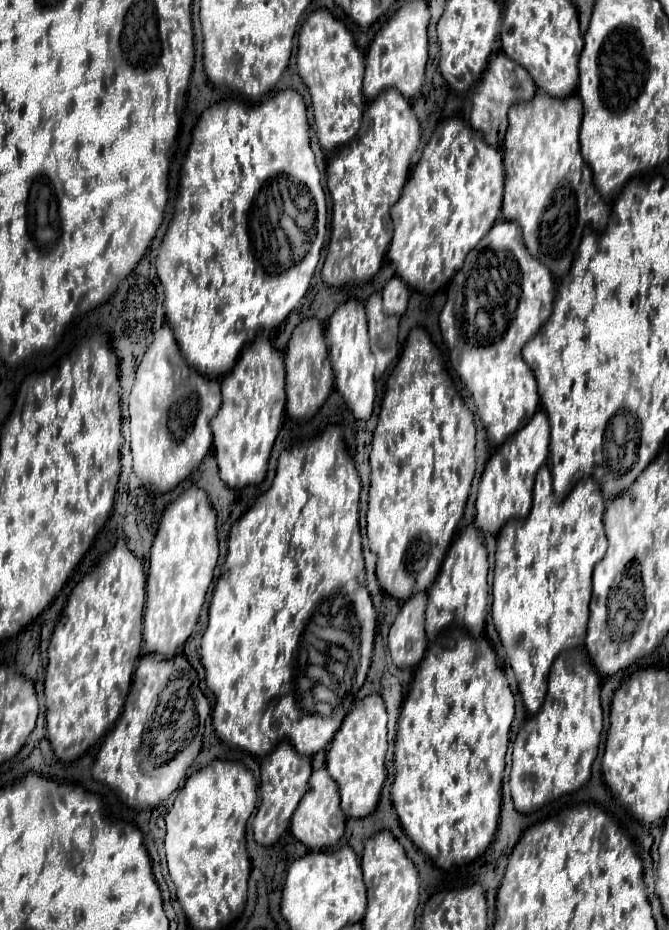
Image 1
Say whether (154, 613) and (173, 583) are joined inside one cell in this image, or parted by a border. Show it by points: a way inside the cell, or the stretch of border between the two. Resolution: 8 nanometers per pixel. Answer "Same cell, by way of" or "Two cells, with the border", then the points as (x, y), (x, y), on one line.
Same cell, by way of (166, 600)

